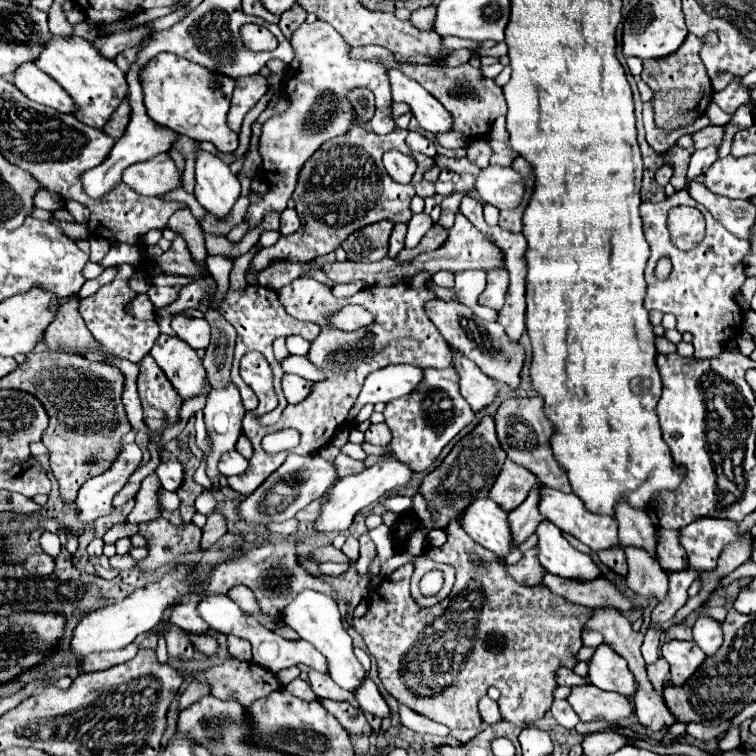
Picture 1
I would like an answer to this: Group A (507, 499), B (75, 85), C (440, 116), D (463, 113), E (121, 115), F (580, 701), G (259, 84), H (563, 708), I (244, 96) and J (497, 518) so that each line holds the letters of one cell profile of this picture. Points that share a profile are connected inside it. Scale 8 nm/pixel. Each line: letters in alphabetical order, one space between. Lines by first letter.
A
B
C
D
E
F
G I
H
J

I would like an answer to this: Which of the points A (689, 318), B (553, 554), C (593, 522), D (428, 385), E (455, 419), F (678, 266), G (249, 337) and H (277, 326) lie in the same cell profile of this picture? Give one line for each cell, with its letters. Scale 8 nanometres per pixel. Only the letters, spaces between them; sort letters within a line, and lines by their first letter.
A F
B
C
D E
G H

